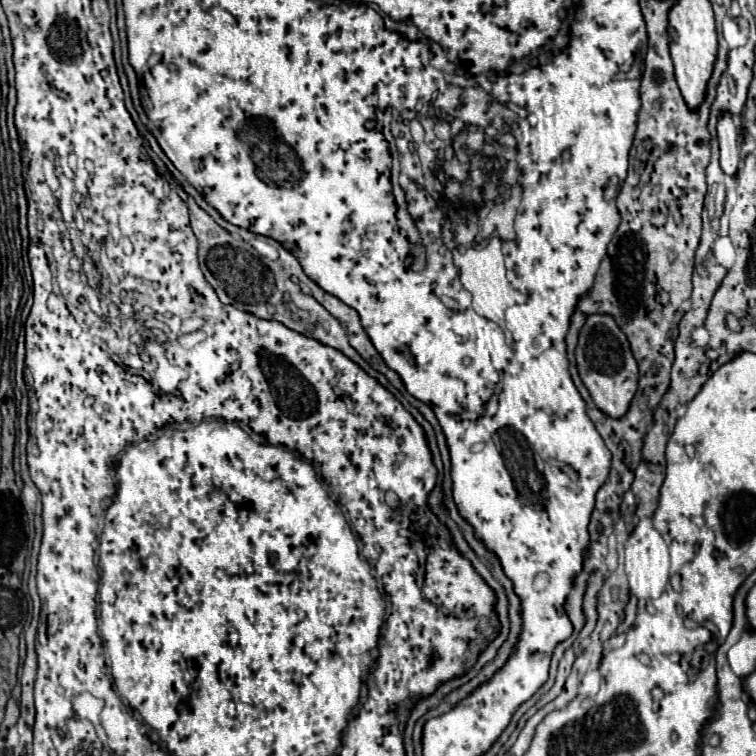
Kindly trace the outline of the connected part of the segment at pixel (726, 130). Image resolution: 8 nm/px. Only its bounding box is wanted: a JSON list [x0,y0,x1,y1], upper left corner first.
[718,111,738,175]

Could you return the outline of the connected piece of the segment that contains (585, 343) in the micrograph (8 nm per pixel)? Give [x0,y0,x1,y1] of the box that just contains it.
[576,313,638,417]

